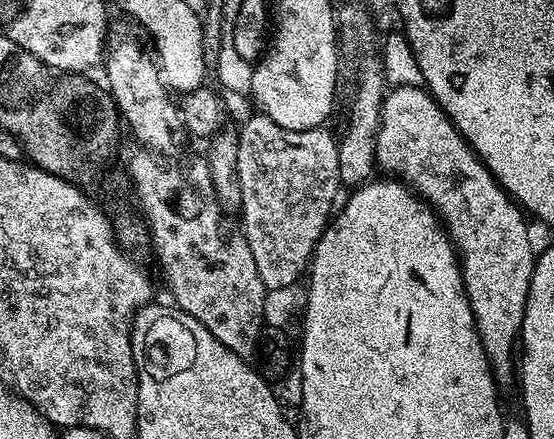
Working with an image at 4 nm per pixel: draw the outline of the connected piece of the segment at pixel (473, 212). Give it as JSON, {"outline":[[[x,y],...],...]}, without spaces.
{"outline":[[[396,86],[386,91],[377,132],[375,164],[384,175],[410,186],[439,215],[463,267],[463,290],[471,305],[481,344],[491,362],[491,372],[500,387],[509,385],[517,374],[517,343],[521,338],[523,313],[537,257],[536,251],[531,251],[528,219],[483,167],[474,150],[459,135],[458,128],[447,119],[447,113],[422,87]]]}

